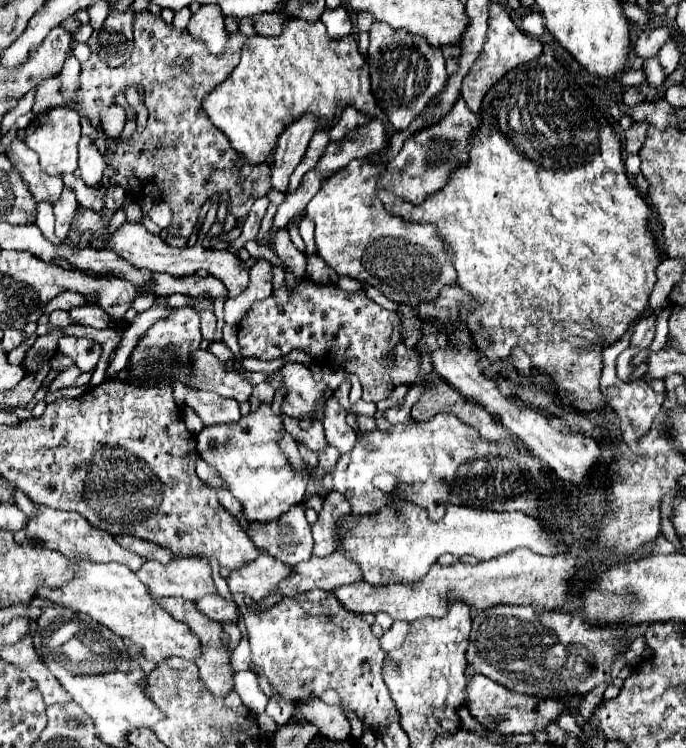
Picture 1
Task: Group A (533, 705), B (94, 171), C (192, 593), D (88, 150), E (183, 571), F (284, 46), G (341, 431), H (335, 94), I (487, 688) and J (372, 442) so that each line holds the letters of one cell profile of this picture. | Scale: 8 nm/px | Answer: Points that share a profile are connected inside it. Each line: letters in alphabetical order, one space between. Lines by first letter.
A I
B D
C E
F H
G
J

